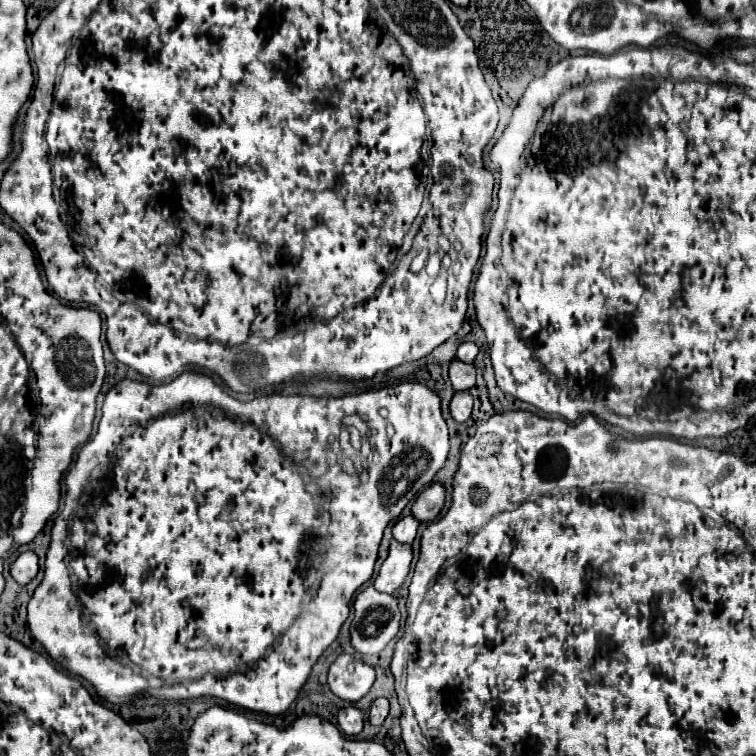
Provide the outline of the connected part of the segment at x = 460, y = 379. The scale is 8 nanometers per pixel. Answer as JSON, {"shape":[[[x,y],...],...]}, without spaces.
{"shape":[[[454,358],[450,364],[450,382],[456,392],[470,390],[476,384],[476,368],[472,364],[464,364],[462,360]]]}

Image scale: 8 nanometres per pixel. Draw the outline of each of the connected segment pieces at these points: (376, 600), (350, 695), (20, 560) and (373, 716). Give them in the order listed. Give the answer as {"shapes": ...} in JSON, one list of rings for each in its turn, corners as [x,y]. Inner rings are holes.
{"shapes":[[[[374,586],[364,588],[354,600],[354,620],[350,626],[352,646],[362,654],[378,654],[386,648],[386,644],[398,634],[400,628],[400,610],[398,602],[392,594],[378,592]]],[[[340,652],[328,670],[330,690],[348,702],[356,702],[366,696],[374,680],[374,668],[352,652]]],[[[22,552],[12,564],[12,578],[18,584],[28,584],[38,574],[38,556],[34,552]]],[[[378,698],[372,702],[372,708],[370,708],[370,724],[372,726],[382,726],[382,722],[386,720],[388,716],[388,700],[386,698]]]]}

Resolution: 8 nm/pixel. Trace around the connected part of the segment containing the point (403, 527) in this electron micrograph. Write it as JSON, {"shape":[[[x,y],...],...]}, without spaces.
{"shape":[[[412,514],[400,518],[400,520],[394,524],[394,528],[392,528],[394,538],[396,538],[398,542],[408,542],[408,544],[412,544],[412,540],[414,540],[414,536],[416,536],[416,530],[418,530],[418,524],[420,524],[420,520],[416,520]]]}

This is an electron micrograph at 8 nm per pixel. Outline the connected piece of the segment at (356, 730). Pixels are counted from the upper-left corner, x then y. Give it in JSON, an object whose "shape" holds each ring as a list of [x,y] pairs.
{"shape":[[[344,706],[338,712],[338,726],[346,736],[356,736],[362,732],[364,726],[364,714],[356,706]]]}

